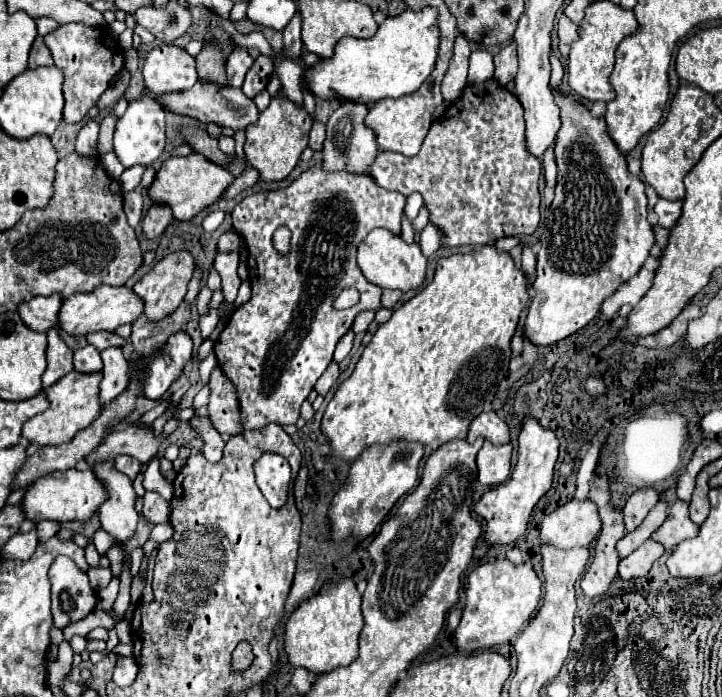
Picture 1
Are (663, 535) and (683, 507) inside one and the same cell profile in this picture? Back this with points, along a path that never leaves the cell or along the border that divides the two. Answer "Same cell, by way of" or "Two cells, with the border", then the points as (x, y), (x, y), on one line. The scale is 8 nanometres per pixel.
Same cell, by way of (673, 523)

